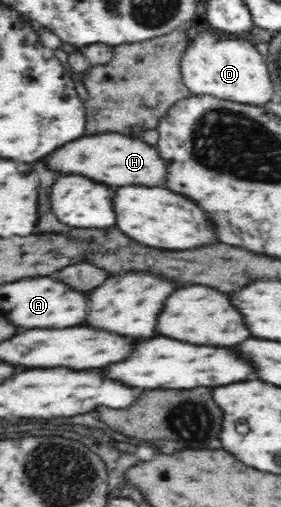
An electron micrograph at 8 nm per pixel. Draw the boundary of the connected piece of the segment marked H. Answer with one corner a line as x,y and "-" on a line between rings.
118,133
97,135
97,137
81,137
49,157
49,165
63,173
79,173
99,183
125,187
125,183
145,183
145,187
165,187
161,183
161,175
165,175
165,163
157,159
154,145
140,141
139,138

